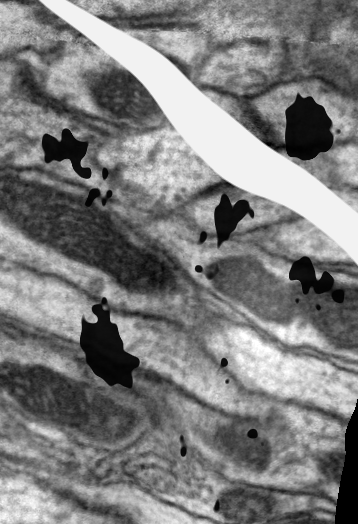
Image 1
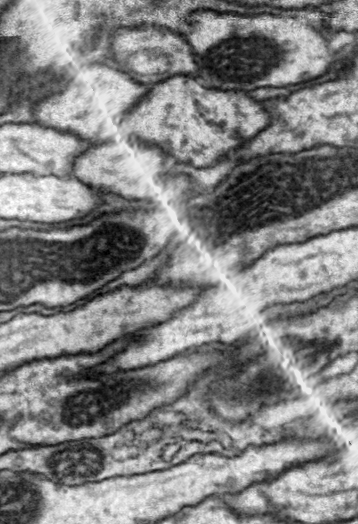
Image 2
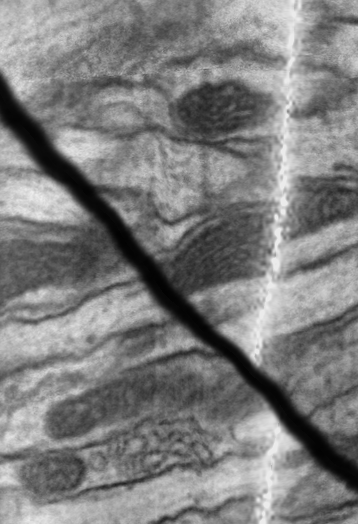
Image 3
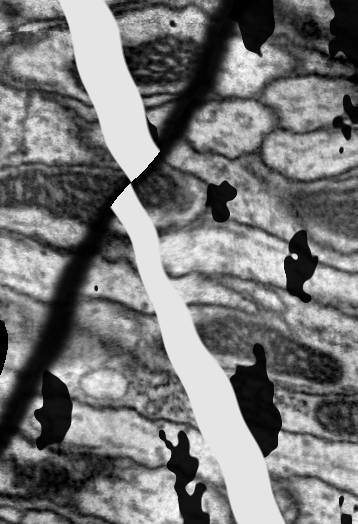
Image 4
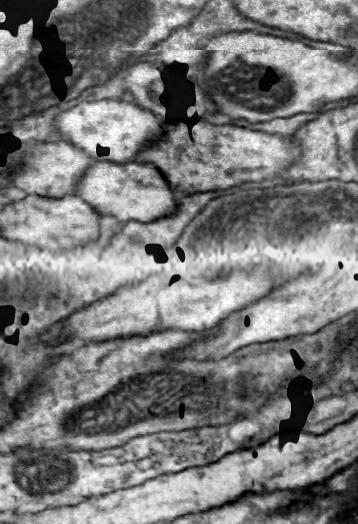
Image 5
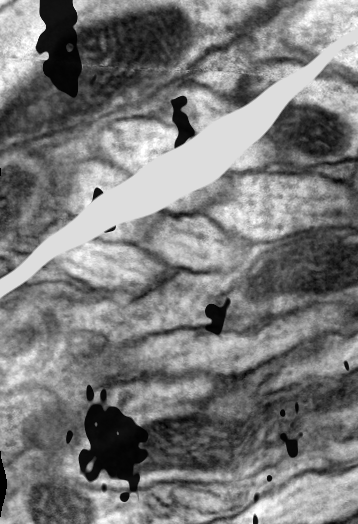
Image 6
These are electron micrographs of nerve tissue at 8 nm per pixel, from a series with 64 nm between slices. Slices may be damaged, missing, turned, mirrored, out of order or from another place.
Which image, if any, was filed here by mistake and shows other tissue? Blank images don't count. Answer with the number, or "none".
none

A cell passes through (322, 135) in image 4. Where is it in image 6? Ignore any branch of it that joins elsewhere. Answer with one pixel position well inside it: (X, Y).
(126, 267)

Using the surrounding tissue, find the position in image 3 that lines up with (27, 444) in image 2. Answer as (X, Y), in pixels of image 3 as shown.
(5, 457)

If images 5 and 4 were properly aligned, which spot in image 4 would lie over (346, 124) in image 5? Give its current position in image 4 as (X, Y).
(10, 108)

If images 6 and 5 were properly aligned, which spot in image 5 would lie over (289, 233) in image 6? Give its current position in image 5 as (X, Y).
(239, 183)

